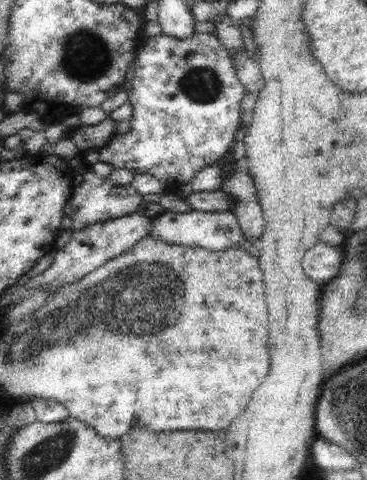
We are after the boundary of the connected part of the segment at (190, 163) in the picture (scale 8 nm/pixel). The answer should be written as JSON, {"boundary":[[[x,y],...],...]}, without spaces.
{"boundary":[[[162,33],[148,37],[143,46],[136,48],[132,64],[134,77],[127,93],[133,106],[130,130],[123,135],[114,134],[100,149],[100,161],[112,164],[114,169],[128,169],[133,175],[148,172],[168,186],[174,182],[186,184],[234,145],[240,121],[239,104],[247,90],[237,77],[231,54],[212,33],[194,33],[183,39]]]}

